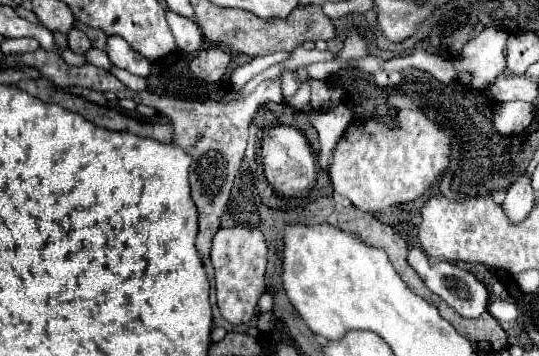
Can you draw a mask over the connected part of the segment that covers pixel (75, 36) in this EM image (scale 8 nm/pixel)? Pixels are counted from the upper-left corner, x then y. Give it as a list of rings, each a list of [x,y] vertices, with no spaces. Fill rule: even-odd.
[[[72,28],[72,30],[70,30],[70,34],[68,34],[68,46],[70,46],[70,50],[76,52],[76,54],[86,54],[86,52],[92,48],[88,36],[86,36],[80,28]]]

